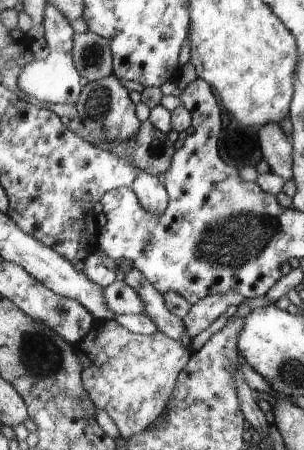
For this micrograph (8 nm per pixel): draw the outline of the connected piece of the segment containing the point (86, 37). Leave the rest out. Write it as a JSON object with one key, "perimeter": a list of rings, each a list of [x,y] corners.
{"perimeter":[[[86,31],[73,35],[73,60],[81,76],[97,82],[113,74],[114,61],[110,42],[101,35]]]}

